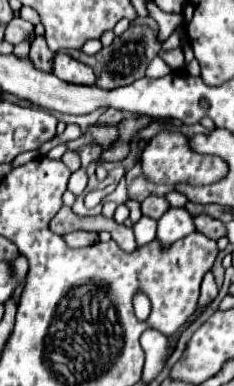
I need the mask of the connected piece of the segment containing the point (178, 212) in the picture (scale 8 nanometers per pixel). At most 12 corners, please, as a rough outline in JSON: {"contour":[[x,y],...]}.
{"contour":[[170,208],[158,220],[158,240],[172,244],[194,228],[186,208]]}

